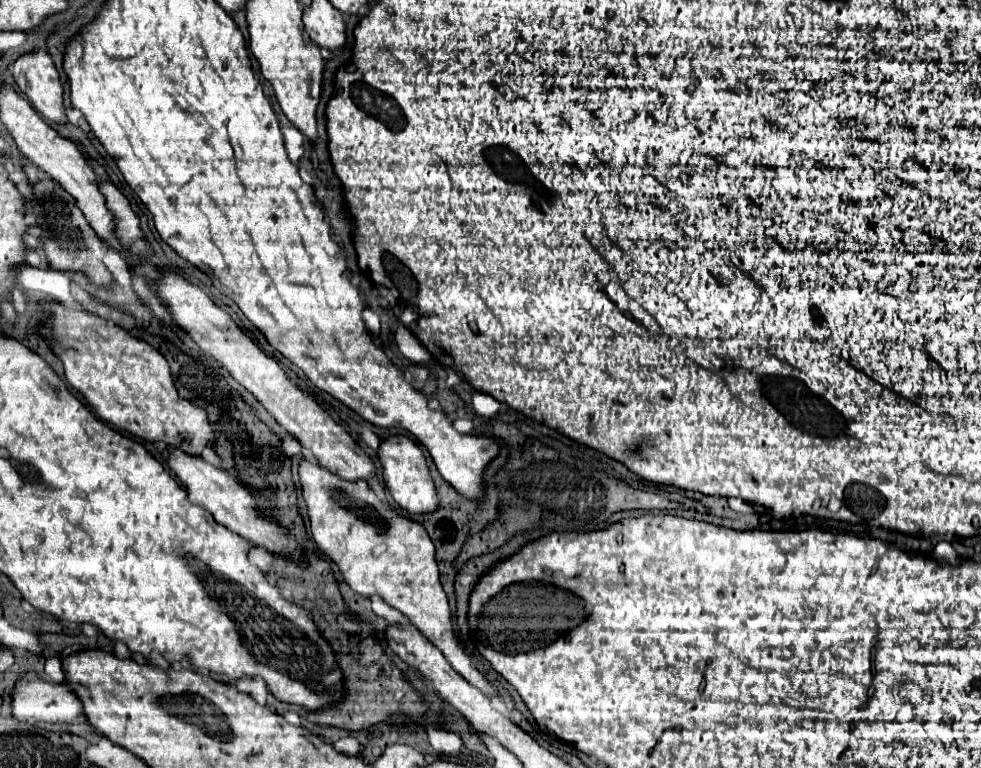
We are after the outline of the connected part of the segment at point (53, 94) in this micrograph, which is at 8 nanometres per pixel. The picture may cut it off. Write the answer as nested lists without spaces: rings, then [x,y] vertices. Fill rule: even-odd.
[[[35,48],[33,52],[25,52],[11,64],[9,70],[19,90],[29,98],[35,110],[45,116],[45,120],[59,124],[67,120],[63,110],[61,80],[47,52],[39,48]]]

